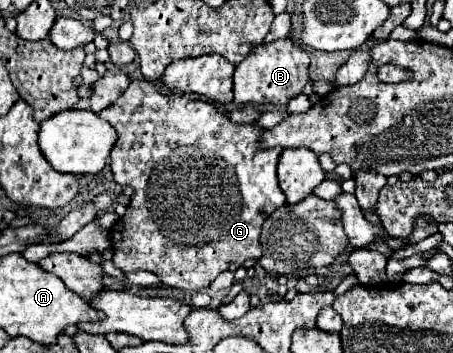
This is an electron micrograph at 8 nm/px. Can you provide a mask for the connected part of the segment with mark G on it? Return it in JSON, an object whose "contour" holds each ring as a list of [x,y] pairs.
{"contour":[[[134,79],[130,83],[130,87],[118,97],[116,103],[112,103],[110,107],[102,109],[98,113],[104,121],[108,121],[116,133],[118,133],[118,141],[114,143],[112,151],[110,151],[110,167],[114,173],[114,181],[120,185],[130,185],[134,189],[134,195],[130,199],[130,205],[126,207],[124,217],[120,217],[114,227],[110,229],[110,245],[114,251],[112,263],[124,271],[150,271],[156,273],[162,281],[162,285],[166,287],[178,287],[178,289],[206,289],[210,285],[210,281],[216,279],[218,273],[226,271],[230,263],[238,263],[242,265],[246,259],[260,259],[262,255],[262,247],[260,247],[260,231],[262,231],[262,223],[268,219],[270,213],[274,213],[278,207],[284,205],[284,193],[278,187],[278,179],[276,179],[276,163],[278,157],[282,153],[282,149],[272,147],[272,149],[262,149],[258,147],[258,139],[262,129],[256,125],[238,125],[232,123],[226,117],[226,111],[216,111],[216,107],[200,97],[194,95],[162,95],[160,91],[156,91],[154,83],[146,81],[146,79]]]}

